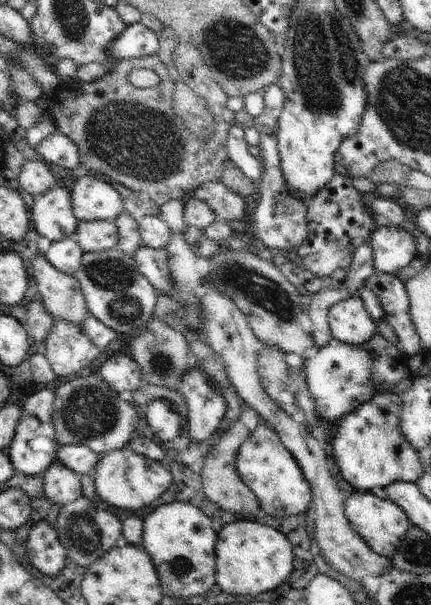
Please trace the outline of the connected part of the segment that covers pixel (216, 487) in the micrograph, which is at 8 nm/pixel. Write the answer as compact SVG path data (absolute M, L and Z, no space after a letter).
M245 407L243 415L233 423L223 435L218 439L217 445L209 447L209 453L204 457L202 473L202 487L207 499L214 503L218 509L230 511L235 515L241 515L243 518L252 518L255 516L257 509L260 508L257 496L241 481L241 477L237 473L237 451L239 447L245 443L245 439L251 437L251 433L255 431L257 425L262 422L260 415L255 408Z

